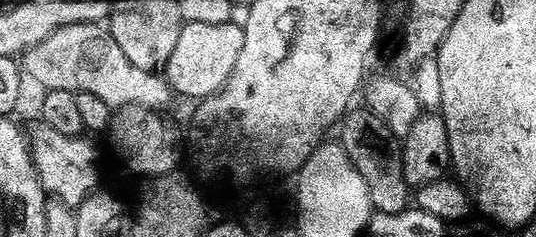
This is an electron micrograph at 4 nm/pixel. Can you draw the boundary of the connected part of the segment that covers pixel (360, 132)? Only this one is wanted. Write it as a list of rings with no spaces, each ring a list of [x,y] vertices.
[[[359,108],[345,113],[339,122],[338,144],[346,151],[350,163],[354,163],[358,175],[362,175],[373,210],[377,213],[400,213],[409,208],[410,186],[402,175],[397,138],[392,136],[390,127],[386,127],[386,123],[378,119],[378,115],[374,115],[367,108]]]

